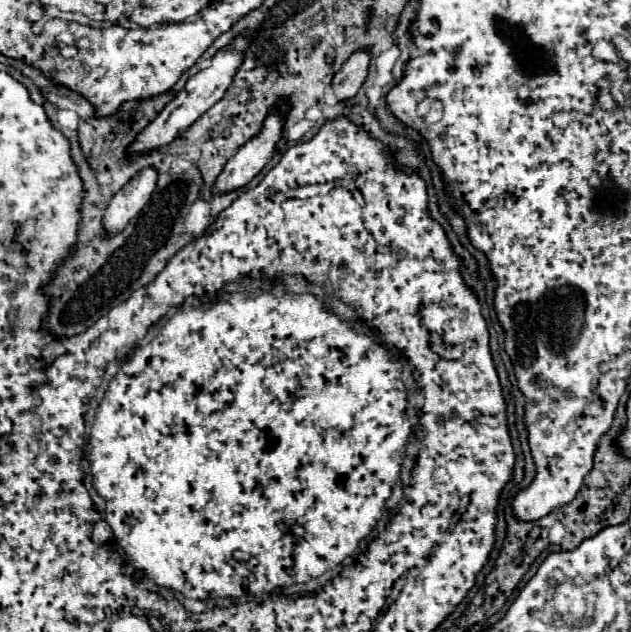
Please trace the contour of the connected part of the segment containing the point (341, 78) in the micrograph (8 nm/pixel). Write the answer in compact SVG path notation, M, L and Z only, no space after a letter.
M358 51L334 75L332 89L334 89L334 95L338 101L352 99L360 91L360 87L366 79L366 73L368 73L368 63L370 63L370 55L366 51Z

